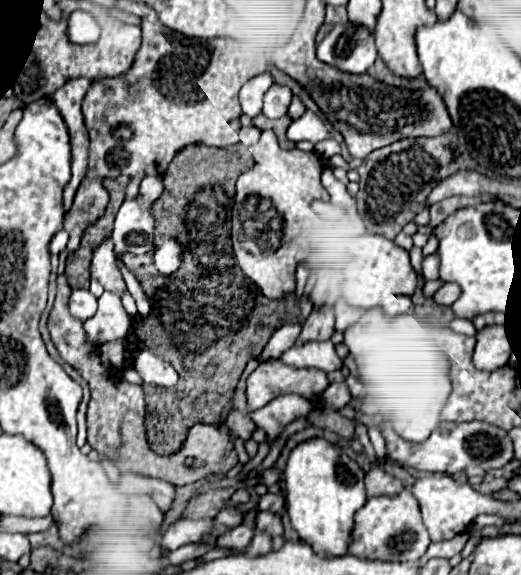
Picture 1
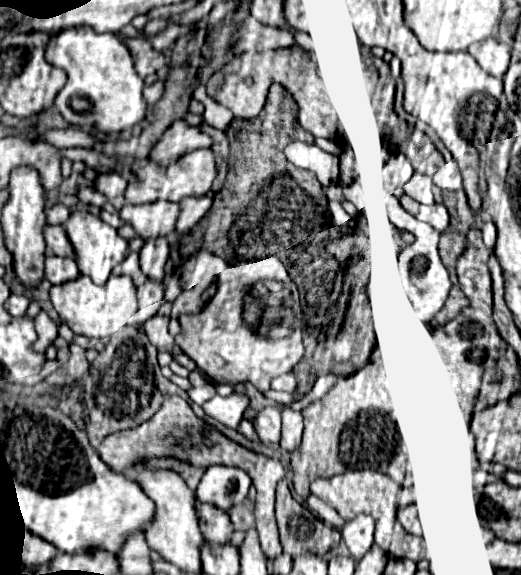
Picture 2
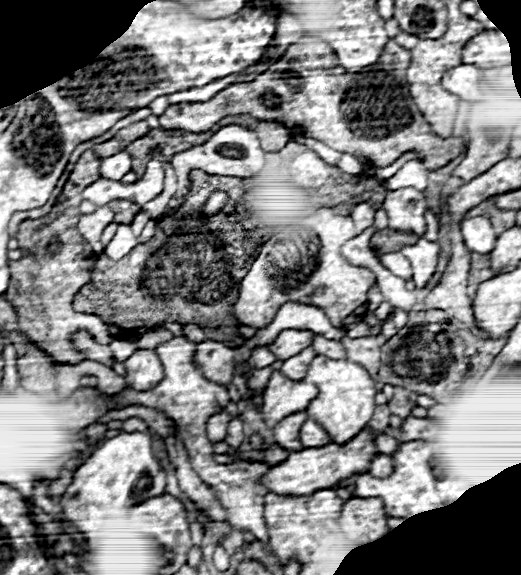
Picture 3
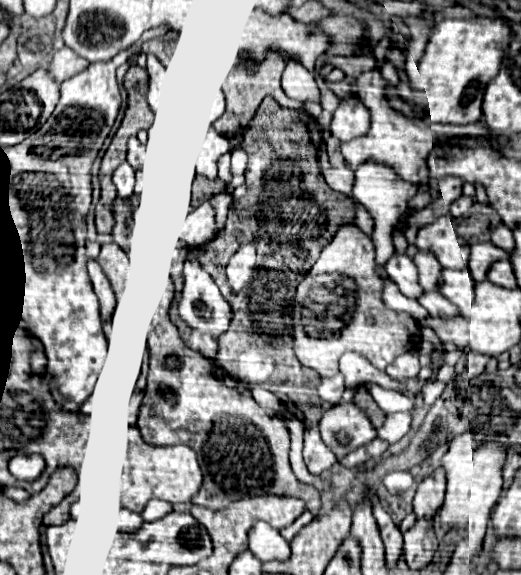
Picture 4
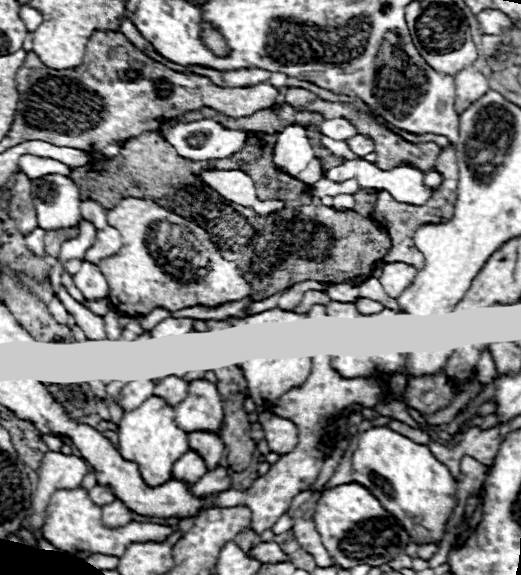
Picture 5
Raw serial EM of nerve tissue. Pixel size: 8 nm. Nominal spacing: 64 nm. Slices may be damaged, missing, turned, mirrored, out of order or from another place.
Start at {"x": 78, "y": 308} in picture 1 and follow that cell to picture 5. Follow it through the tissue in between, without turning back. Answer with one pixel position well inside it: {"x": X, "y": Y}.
{"x": 338, "y": 128}

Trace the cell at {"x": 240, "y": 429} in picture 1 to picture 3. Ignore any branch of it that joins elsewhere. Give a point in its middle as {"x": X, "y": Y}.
{"x": 150, "y": 338}

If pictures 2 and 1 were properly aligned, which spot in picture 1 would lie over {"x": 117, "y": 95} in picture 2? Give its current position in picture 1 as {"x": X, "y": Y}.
{"x": 313, "y": 480}

